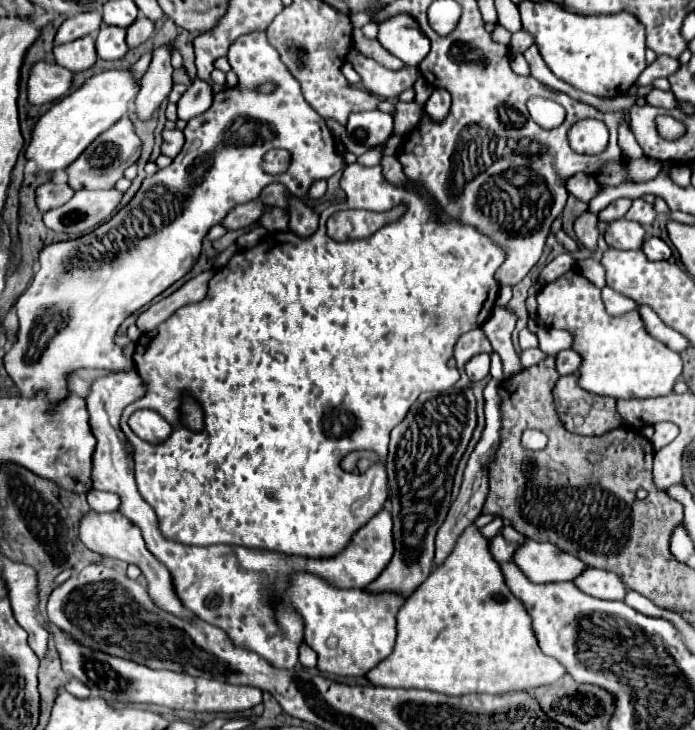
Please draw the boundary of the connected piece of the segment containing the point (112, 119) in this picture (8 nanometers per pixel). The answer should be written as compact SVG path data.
M105 70L85 80L85 84L51 106L33 128L27 158L35 160L39 172L57 172L75 162L75 158L107 128L111 128L139 92L139 78L131 70Z

